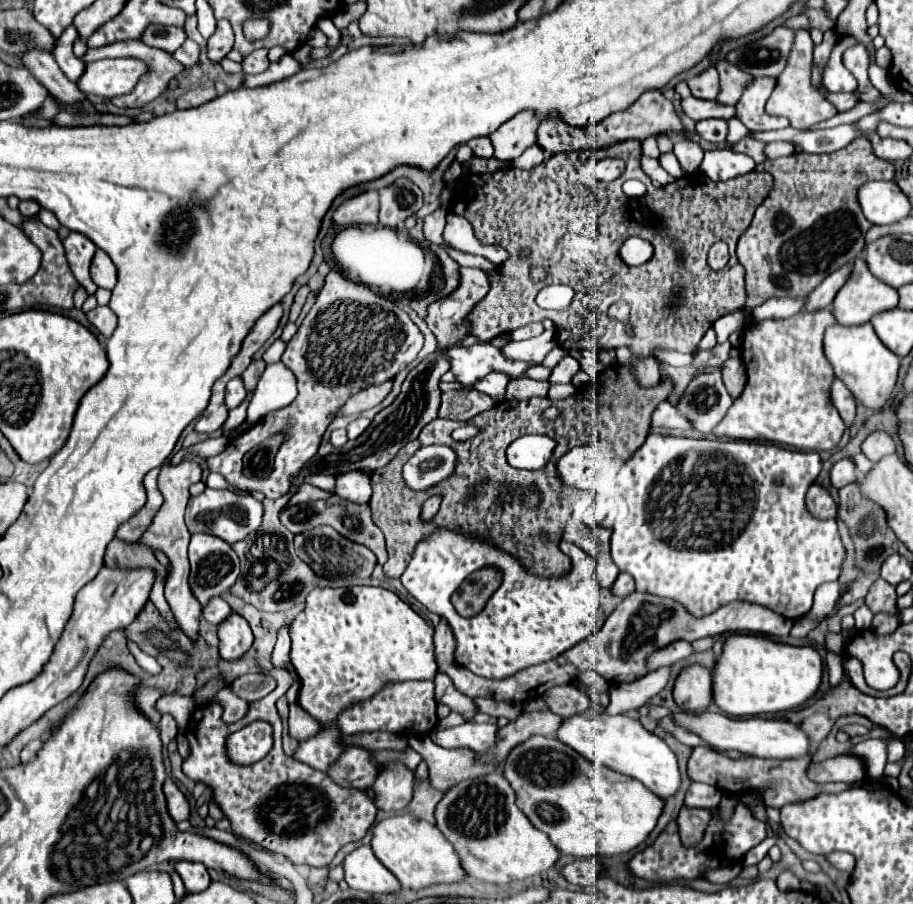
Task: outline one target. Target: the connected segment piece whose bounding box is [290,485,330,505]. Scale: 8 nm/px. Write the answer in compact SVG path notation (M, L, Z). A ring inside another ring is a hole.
M300 485L298 493L296 493L296 495L292 495L292 499L290 499L290 505L296 505L296 503L304 503L304 501L326 499L326 497L330 497L326 491L320 491L320 489L316 489L316 487L312 487L312 485Z

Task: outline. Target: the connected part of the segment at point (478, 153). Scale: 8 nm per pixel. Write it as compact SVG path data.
M488 137L472 139L472 141L468 141L466 145L472 149L474 157L480 157L480 159L490 159L490 157L492 157L492 151L494 151L494 149L492 149L492 143L490 143Z

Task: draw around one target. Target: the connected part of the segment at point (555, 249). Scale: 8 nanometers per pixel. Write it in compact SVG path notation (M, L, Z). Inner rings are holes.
M624 141L624 143L618 143L618 145L612 145L612 147L604 149L602 155L598 155L598 157L618 157L618 159L622 159L622 161L626 163L624 175L622 175L620 179L612 181L612 183L600 183L600 185L598 185L598 183L590 183L588 177L586 177L586 161L588 161L590 155L592 155L590 151L574 153L574 157L570 157L570 155L566 153L566 155L554 155L554 157L550 157L550 159L544 159L538 167L534 167L534 169L530 169L530 171L522 171L522 169L500 169L500 171L496 171L496 173L486 173L486 175L476 175L476 173L466 171L466 173L462 173L462 175L458 177L458 183L456 183L456 187L454 187L454 197L452 197L452 203L450 203L450 205L452 205L452 211L458 213L458 215L462 215L462 217L466 217L466 219L472 223L474 235L476 235L476 239L478 239L480 243L484 243L484 245L500 245L500 247L504 247L504 249L510 253L508 261L500 267L500 271L496 271L496 273L492 273L492 275L488 277L488 279L490 279L490 293L488 293L488 295L474 307L474 311L470 313L472 335L476 335L476 337L482 339L482 341L492 341L492 339L496 339L498 335L502 335L502 333L512 333L514 329L518 329L518 327L522 327L522 325L528 325L528 323L534 323L534 321L542 321L542 319L552 319L554 325L556 325L556 331L558 331L558 341L560 341L560 345L562 345L564 349L572 349L572 347L574 347L574 327L582 327L582 335L594 335L594 339L598 341L598 347L600 347L600 349L616 349L616 347L626 345L626 347L630 347L632 353L636 353L636 355L652 355L650 351L652 351L652 349L658 349L658 347L660 347L660 349L682 351L682 353L692 353L692 351L696 349L696 345L700 343L700 339L704 337L704 333L714 325L714 319L720 319L722 315L728 315L730 311L744 309L744 305L746 305L744 271L742 271L742 265L738 263L736 253L734 253L734 251L736 251L736 241L740 239L742 231L746 231L746 227L750 227L750 221L752 221L752 215L754 215L756 207L766 199L766 195L770 193L770 187L774 187L772 177L770 177L766 171L762 171L762 173L752 171L752 173L740 175L740 177L736 177L736 179L730 179L730 181L726 181L726 183L724 183L724 181L722 181L722 183L714 183L712 179L708 179L704 173L698 171L698 173L692 173L692 175L684 175L684 177L680 177L678 181L674 181L674 183L670 183L670 185L666 185L666 187L658 187L658 189L656 189L656 187L652 187L650 177L640 169L640 155L642 155L640 143L638 143L638 141ZM630 177L632 177L632 179L640 179L640 181L648 187L648 193L642 195L642 197L638 197L638 199L626 197L626 195L622 193L622 179L630 179ZM570 231L576 231L584 241L588 241L588 245L582 245L578 251L576 251L576 249L574 249L574 251L568 251L568 249L560 247L560 239L562 239L566 233L570 233ZM628 237L642 237L642 239L650 241L650 243L654 245L654 257L652 257L648 263L640 265L640 267L628 267L628 265L624 265L624 263L620 261L620 257L618 257L618 249L620 249L620 245L622 245ZM716 241L726 241L728 247L730 247L730 261L728 261L728 265L726 265L722 271L712 271L712 269L708 267L708 261L706 261L708 249L710 249ZM530 265L542 265L542 267L548 271L546 281L542 281L542 283L532 283L530 277L528 277ZM552 283L570 285L570 287L576 291L576 297L572 299L572 303L570 303L568 309L564 309L564 311L546 311L546 309L540 309L540 307L536 305L534 297L538 295L538 291L540 291L542 287L546 287L546 285L552 285ZM618 301L624 301L624 303L630 305L630 319L628 319L628 323L622 323L622 321L616 321L616 319L610 319L610 317L608 317L610 305L614 305L614 303L618 303Z

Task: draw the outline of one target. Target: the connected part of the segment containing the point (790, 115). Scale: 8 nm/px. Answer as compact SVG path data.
M798 31L796 39L794 39L794 47L788 57L788 65L776 79L776 87L766 103L766 111L770 115L786 117L794 129L808 129L810 125L830 119L838 113L836 107L828 99L824 99L812 85L812 47L814 47L814 43L810 39L810 33Z

